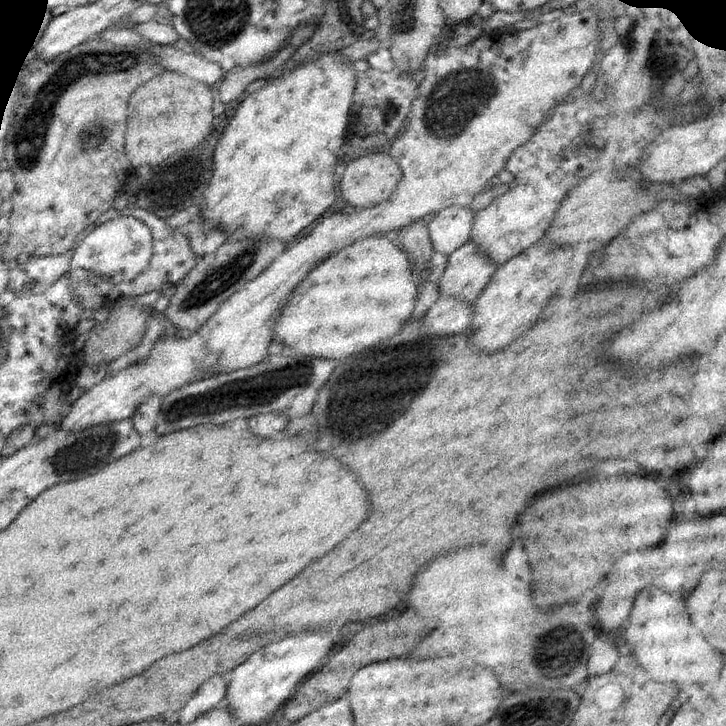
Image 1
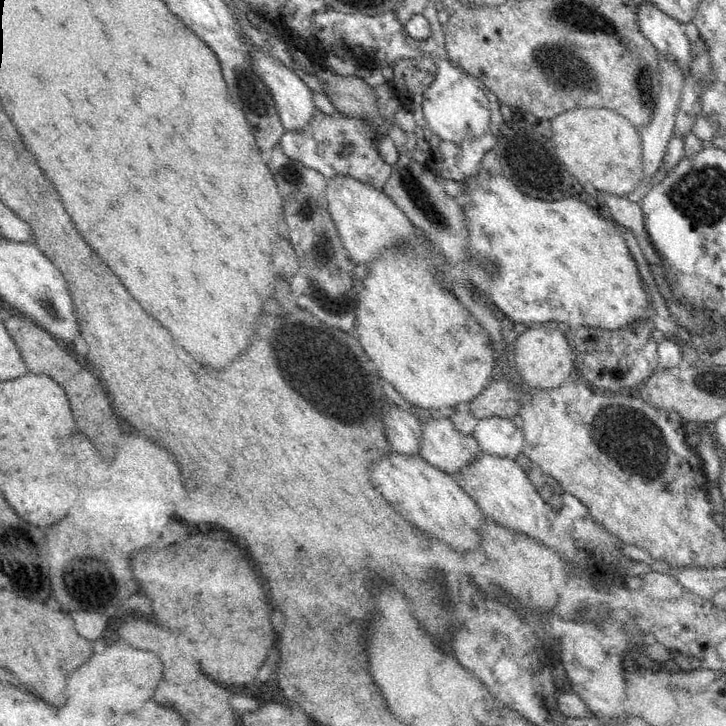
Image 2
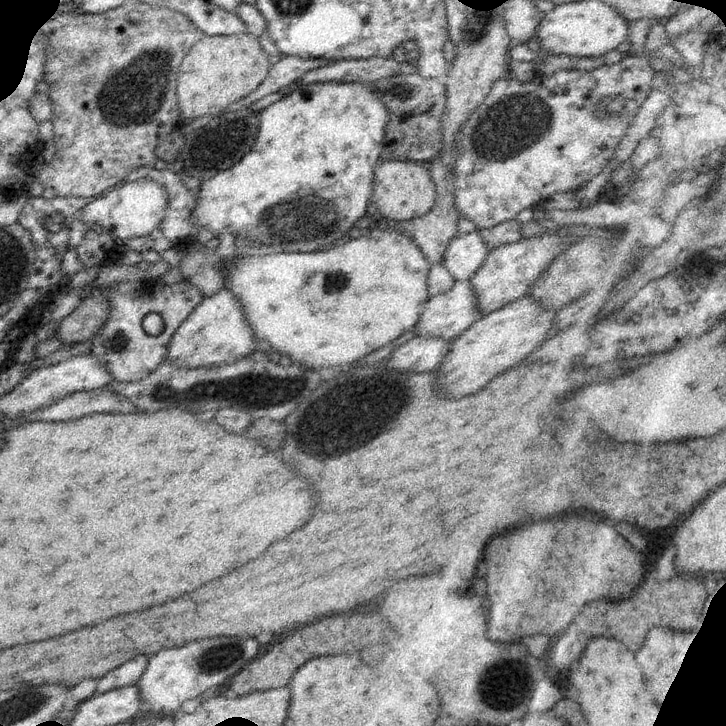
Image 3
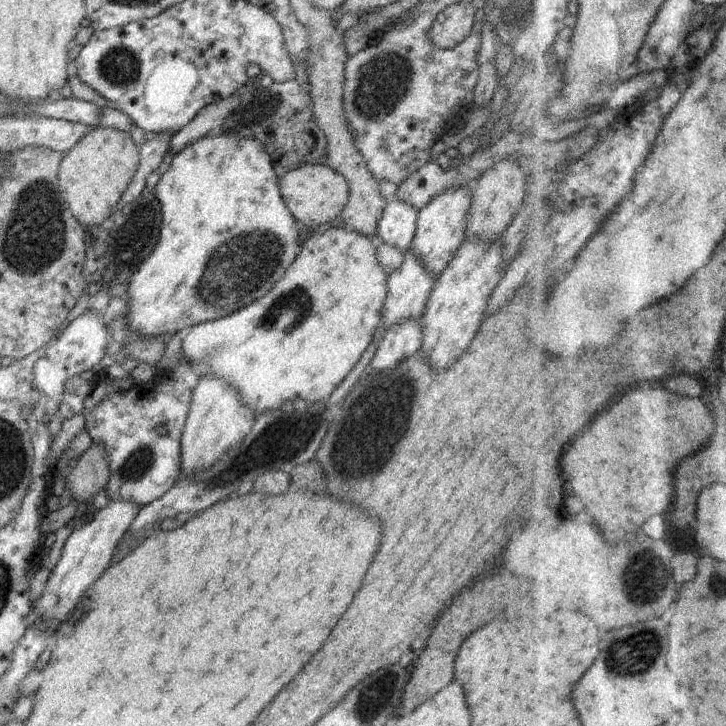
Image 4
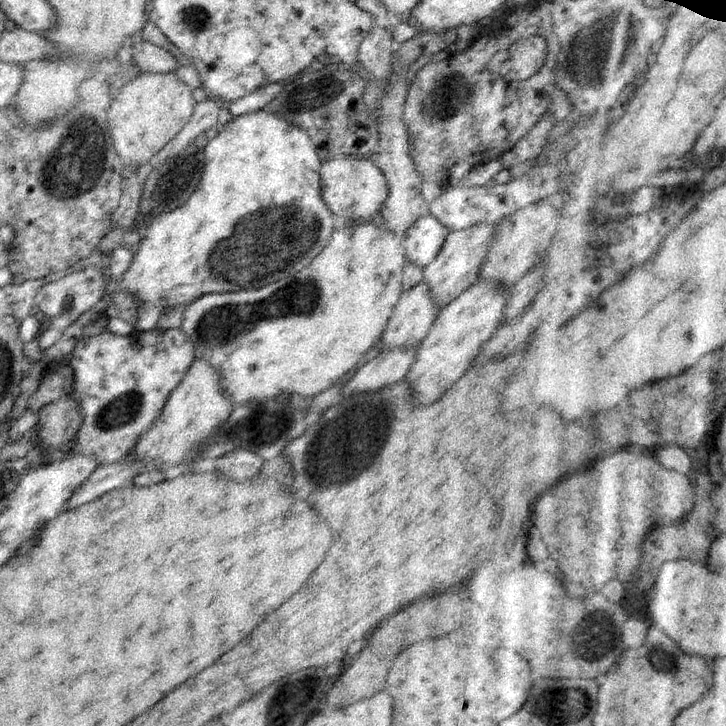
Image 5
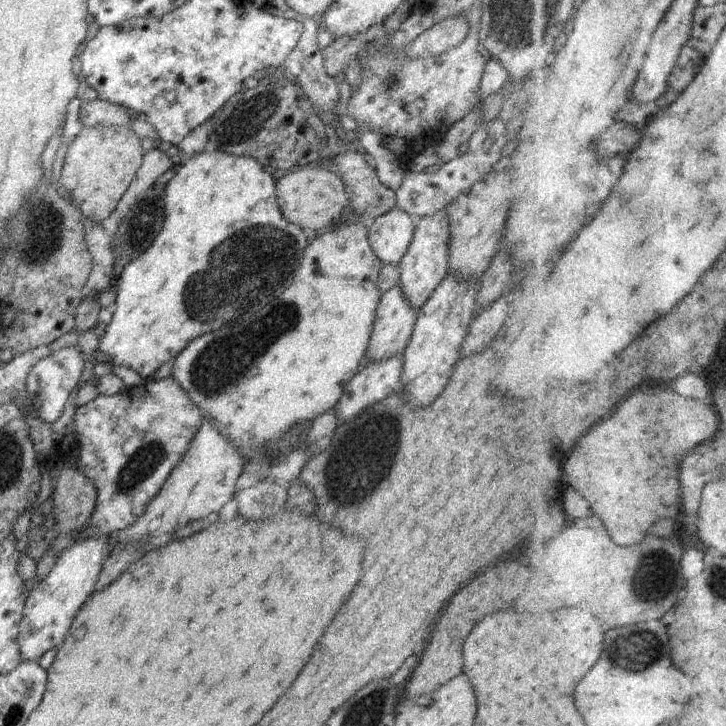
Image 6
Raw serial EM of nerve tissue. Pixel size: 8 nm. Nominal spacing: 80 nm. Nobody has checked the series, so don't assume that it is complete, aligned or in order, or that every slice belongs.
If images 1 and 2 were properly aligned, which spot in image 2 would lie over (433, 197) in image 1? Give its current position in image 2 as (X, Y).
(533, 422)

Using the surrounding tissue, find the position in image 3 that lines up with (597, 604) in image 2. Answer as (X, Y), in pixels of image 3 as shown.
(658, 201)

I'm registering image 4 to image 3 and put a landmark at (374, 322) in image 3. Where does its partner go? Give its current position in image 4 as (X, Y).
(353, 322)

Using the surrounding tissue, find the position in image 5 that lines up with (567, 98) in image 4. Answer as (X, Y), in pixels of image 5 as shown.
(622, 151)

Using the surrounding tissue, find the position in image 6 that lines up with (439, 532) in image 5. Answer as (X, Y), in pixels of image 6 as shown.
(475, 510)

